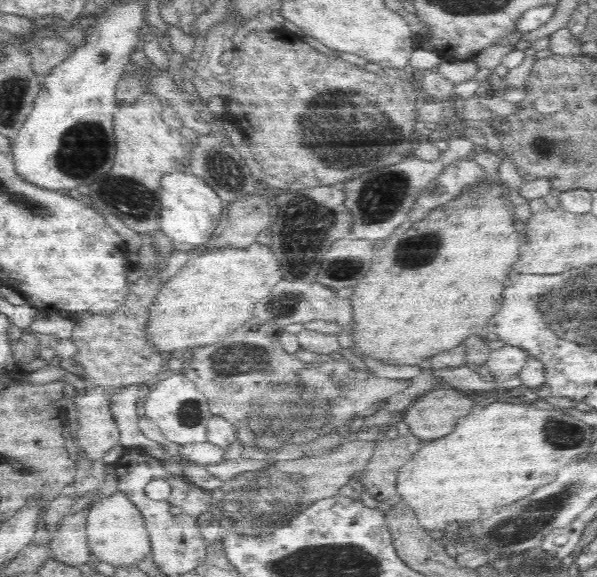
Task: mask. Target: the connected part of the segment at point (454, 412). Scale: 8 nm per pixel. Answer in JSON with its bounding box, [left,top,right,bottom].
[403,386,476,438]

